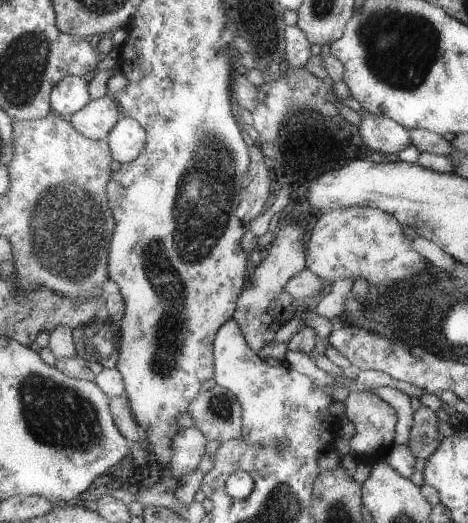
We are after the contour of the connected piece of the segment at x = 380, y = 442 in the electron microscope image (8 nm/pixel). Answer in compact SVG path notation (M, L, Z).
M351 391L344 401L346 417L356 427L356 433L348 440L349 452L359 459L359 468L362 464L373 466L377 461L385 459L389 450L394 446L395 424L397 412L391 404L387 404L372 391Z

